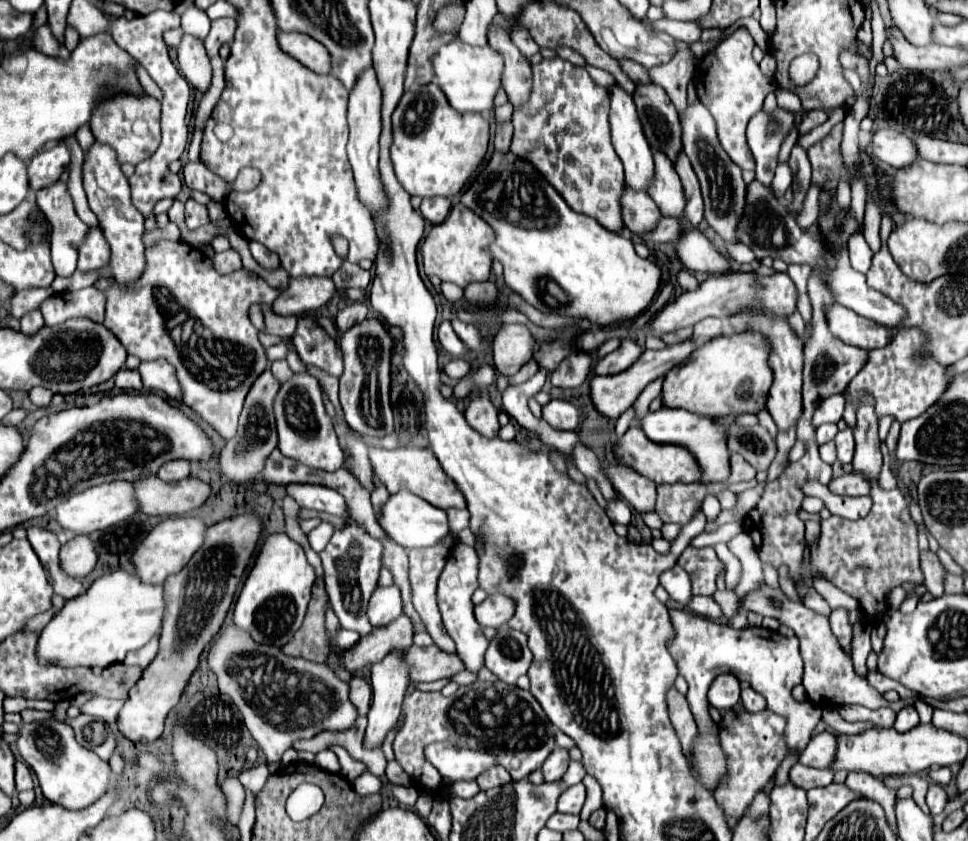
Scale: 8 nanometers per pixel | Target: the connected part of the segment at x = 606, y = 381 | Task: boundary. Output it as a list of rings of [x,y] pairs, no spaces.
[[[688,338],[686,342],[680,342],[680,344],[674,344],[674,346],[666,346],[664,350],[644,350],[642,356],[628,370],[624,370],[622,374],[596,376],[592,380],[592,384],[590,384],[592,386],[592,402],[594,402],[596,410],[602,412],[608,418],[618,418],[620,414],[624,414],[636,402],[636,398],[642,394],[642,390],[650,382],[666,376],[666,372],[672,370],[672,366],[678,366],[680,362],[684,362],[696,348],[698,348],[698,344],[692,338]]]

